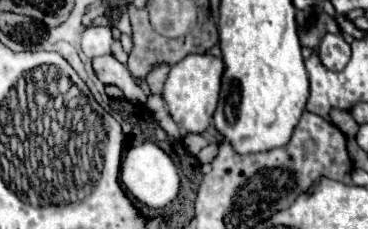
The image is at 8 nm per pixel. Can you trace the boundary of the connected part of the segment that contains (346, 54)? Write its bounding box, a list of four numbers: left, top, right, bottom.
[318,33,350,71]

